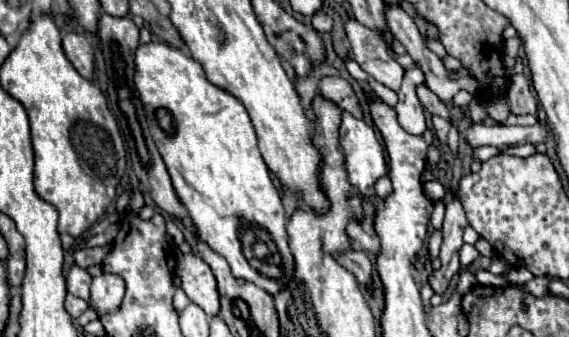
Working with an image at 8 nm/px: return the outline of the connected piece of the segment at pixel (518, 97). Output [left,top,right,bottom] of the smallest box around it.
[505,75,537,115]

